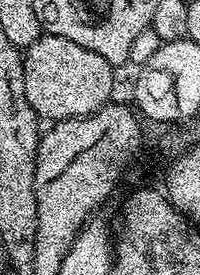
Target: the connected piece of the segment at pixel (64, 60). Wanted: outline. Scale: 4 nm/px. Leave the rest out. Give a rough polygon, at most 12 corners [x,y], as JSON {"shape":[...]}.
{"shape":[[44,33],[25,48],[24,97],[39,120],[111,102],[115,68]]}

